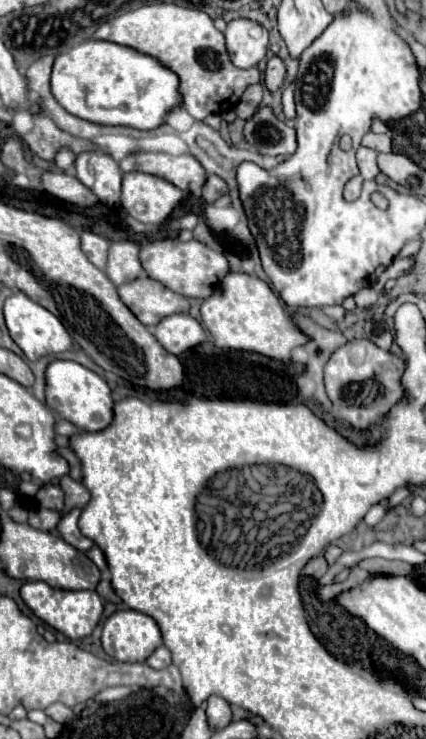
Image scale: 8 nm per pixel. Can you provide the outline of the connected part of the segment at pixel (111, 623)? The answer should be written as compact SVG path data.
M123 609L115 611L103 625L103 649L117 661L147 661L163 643L159 625L153 617Z

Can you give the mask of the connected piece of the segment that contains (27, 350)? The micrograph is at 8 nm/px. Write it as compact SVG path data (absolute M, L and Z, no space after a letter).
M13 293L5 301L3 311L5 311L5 323L11 333L11 339L23 349L23 353L27 355L29 361L39 361L41 357L63 353L63 351L71 349L73 339L67 333L67 329L63 327L63 323L51 311L47 311L39 303L31 301L25 293Z

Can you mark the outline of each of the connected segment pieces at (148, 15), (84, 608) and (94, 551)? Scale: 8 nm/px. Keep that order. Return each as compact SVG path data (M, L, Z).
M169 3L139 7L103 23L95 31L93 39L113 41L131 47L143 55L155 57L161 65L171 69L179 77L181 107L195 119L205 119L211 113L225 113L233 109L239 103L243 91L249 85L261 81L261 73L257 67L237 69L227 59L223 33L215 29L211 17L203 11L185 9Z
M27 581L21 587L21 597L41 621L67 635L71 641L91 635L103 615L103 601L97 595L97 591L57 591L43 581L31 581L31 583Z
M96 545L93 546L87 553L87 557L97 565L100 571L106 570L108 568L107 562L105 560L105 556L101 549Z

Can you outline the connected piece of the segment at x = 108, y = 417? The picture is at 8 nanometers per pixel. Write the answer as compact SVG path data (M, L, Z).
M53 361L47 367L47 405L61 419L71 421L81 431L103 431L113 423L113 397L111 389L95 371L75 363L75 361Z

